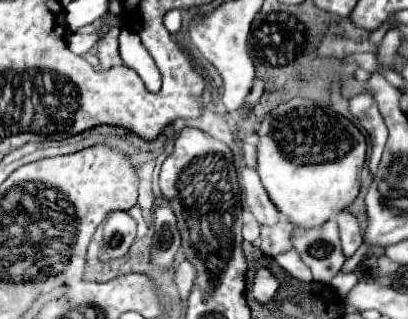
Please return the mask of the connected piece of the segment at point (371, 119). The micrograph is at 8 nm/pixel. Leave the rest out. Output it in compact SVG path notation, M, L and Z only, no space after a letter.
M361 92L351 98L349 102L351 114L361 122L361 126L367 130L371 138L371 158L369 158L369 168L375 174L377 164L381 160L381 152L387 142L387 126L383 124L383 116L379 112L379 106L375 104L375 98L371 92Z

